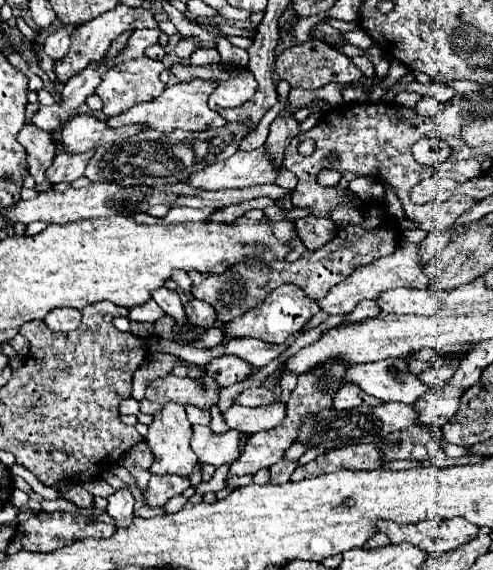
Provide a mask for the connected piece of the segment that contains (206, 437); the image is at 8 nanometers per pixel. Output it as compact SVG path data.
M194 425L192 429L192 451L198 455L200 463L210 463L218 467L224 463L232 463L240 457L240 435L234 429L226 433L214 433L210 431L210 427L204 425Z

